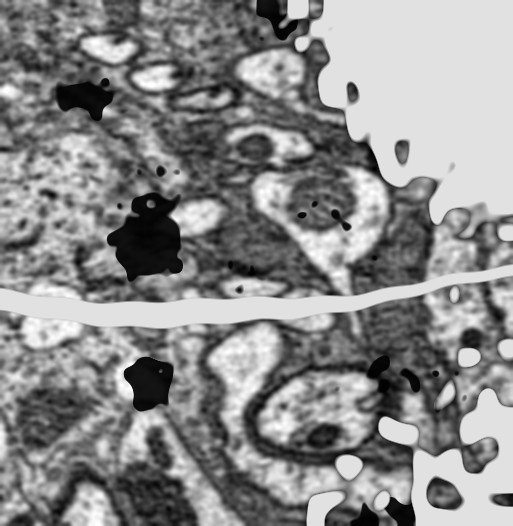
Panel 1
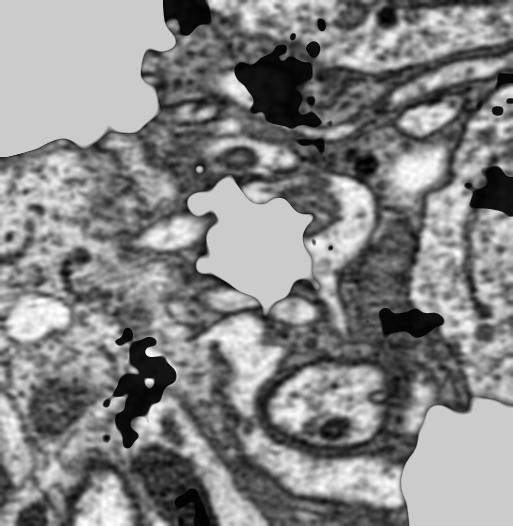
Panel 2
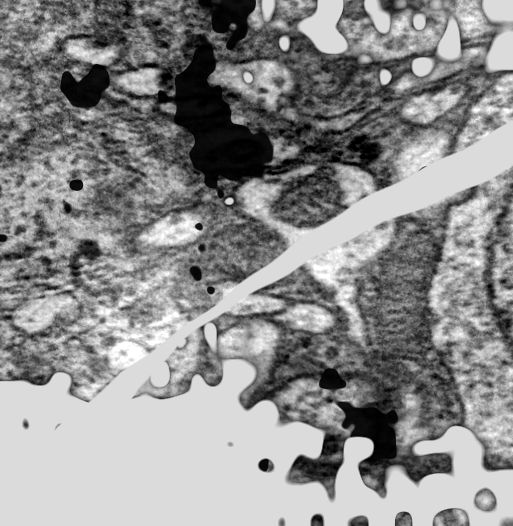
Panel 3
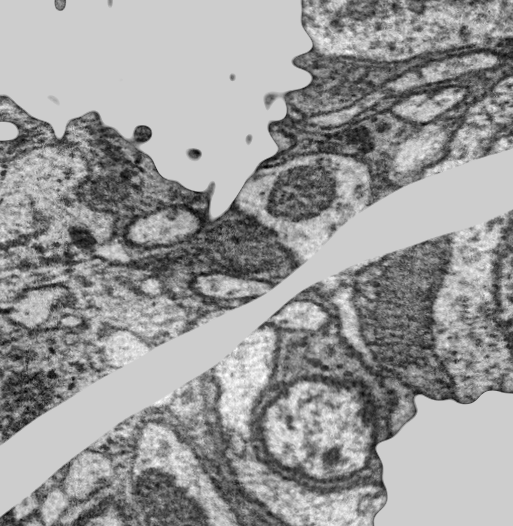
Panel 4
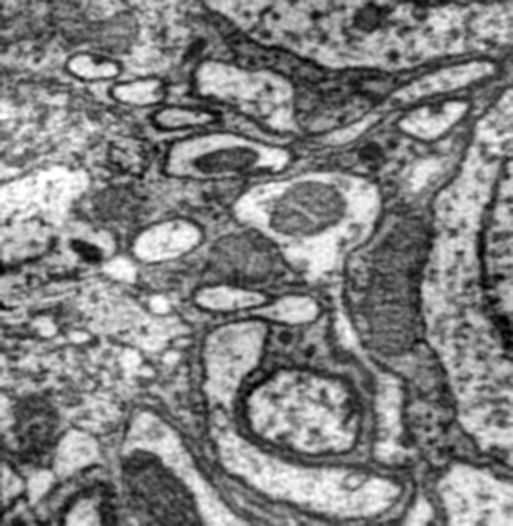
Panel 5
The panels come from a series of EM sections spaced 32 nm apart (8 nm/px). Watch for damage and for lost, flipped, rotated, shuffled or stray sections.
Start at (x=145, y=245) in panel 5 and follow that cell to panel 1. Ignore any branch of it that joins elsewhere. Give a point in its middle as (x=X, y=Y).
(x=198, y=216)

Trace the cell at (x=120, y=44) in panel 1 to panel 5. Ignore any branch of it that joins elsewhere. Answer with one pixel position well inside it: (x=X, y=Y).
(x=83, y=66)

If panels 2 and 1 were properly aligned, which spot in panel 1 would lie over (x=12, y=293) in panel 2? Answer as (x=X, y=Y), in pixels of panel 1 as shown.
(x=25, y=282)

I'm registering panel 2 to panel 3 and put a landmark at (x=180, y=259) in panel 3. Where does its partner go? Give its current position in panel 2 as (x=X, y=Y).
(x=170, y=264)

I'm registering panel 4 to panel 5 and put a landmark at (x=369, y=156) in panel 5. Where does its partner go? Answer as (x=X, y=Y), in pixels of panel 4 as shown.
(x=358, y=138)

